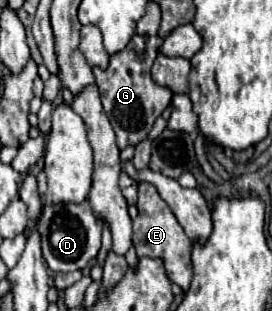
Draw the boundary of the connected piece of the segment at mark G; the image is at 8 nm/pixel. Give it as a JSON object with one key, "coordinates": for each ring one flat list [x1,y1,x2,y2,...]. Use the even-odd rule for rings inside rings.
{"coordinates":[[134,35,118,55,110,57,110,65,106,71,94,67,94,77,100,91,102,107,116,131,116,141,120,149,126,149,128,145,138,145,142,139,146,139,156,117,162,115,162,111,168,107,172,99,172,91,156,85,150,77,150,67,158,55,160,45,162,39,158,35,148,37,148,41,142,35]]}

